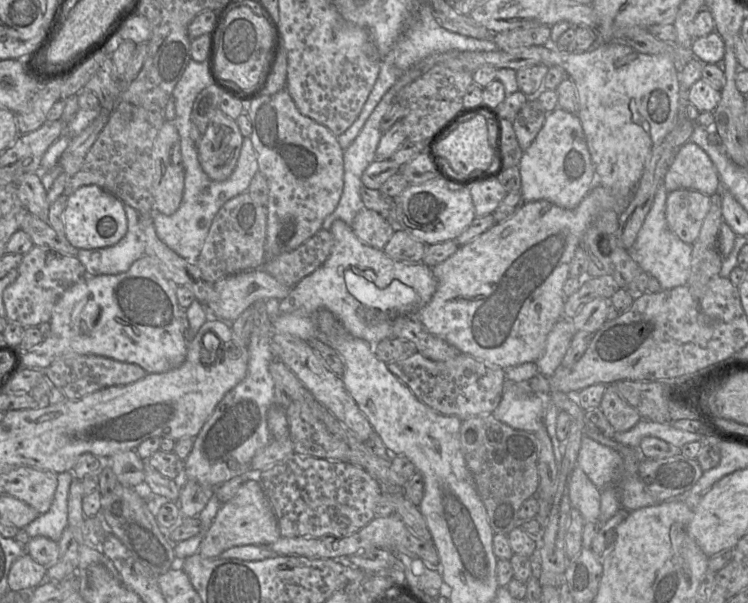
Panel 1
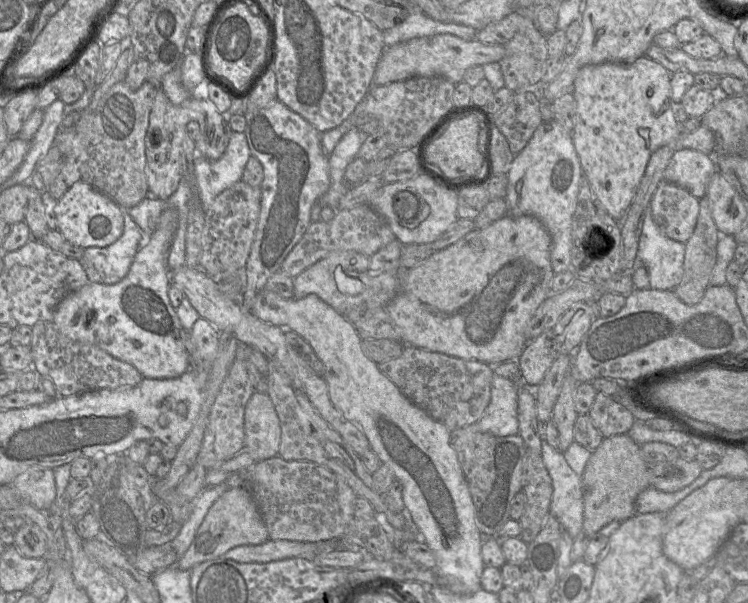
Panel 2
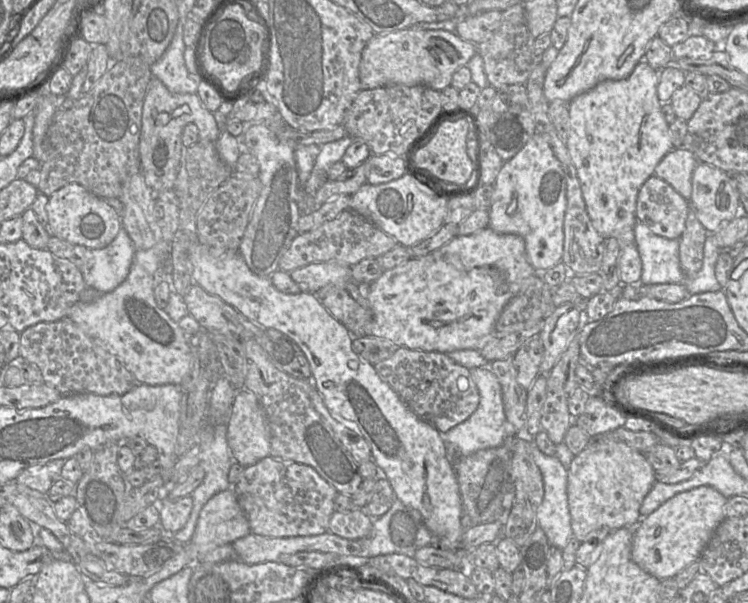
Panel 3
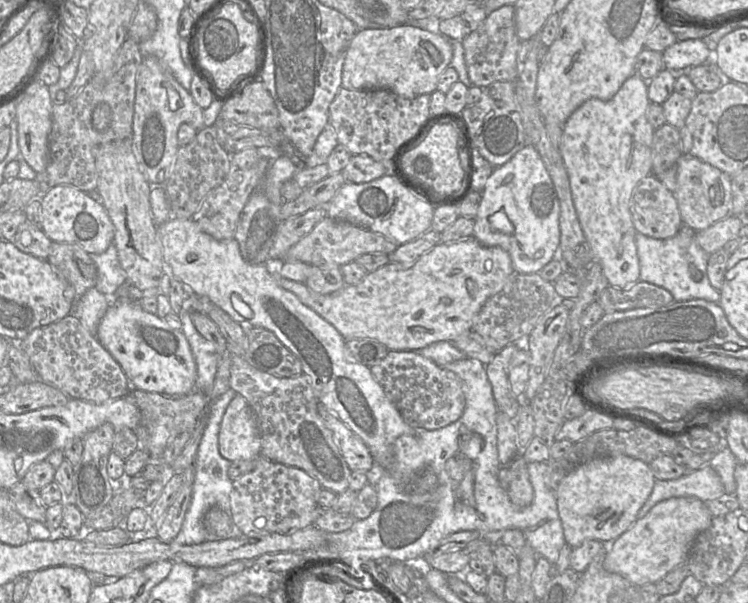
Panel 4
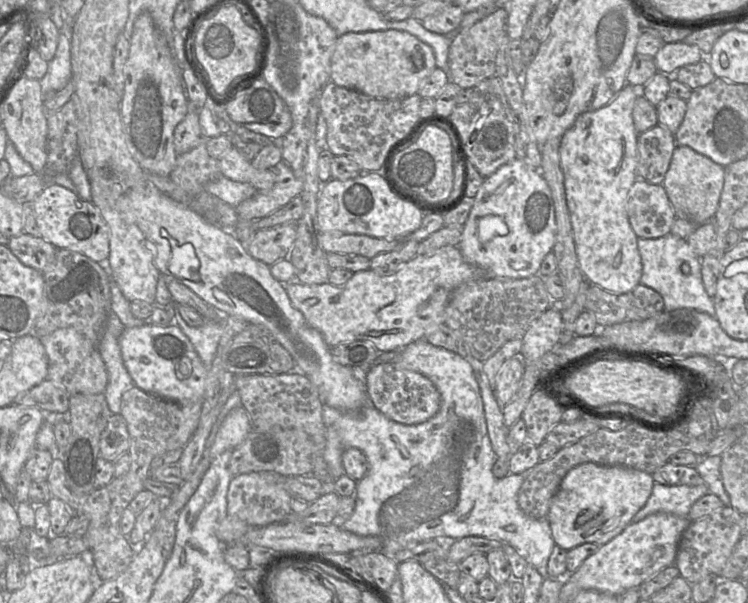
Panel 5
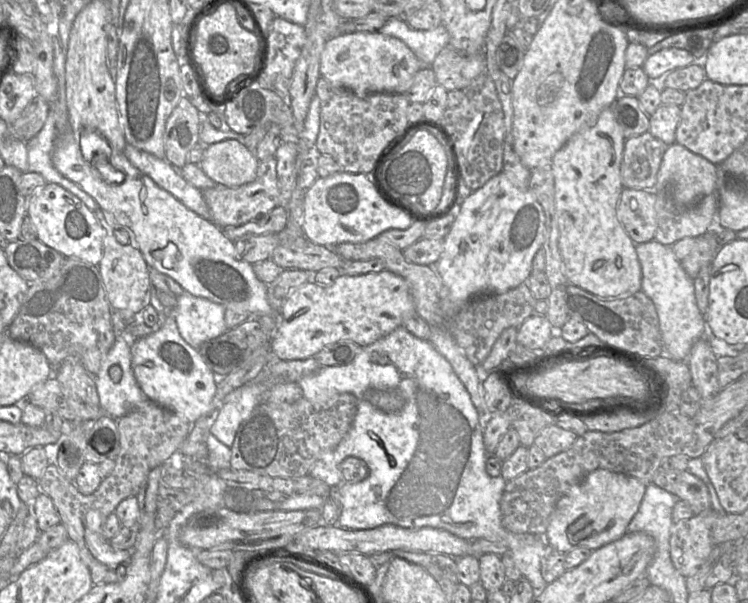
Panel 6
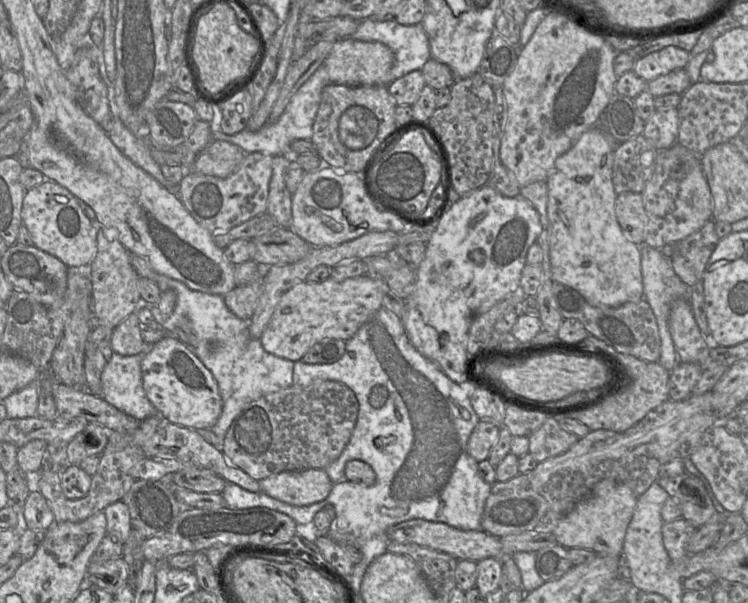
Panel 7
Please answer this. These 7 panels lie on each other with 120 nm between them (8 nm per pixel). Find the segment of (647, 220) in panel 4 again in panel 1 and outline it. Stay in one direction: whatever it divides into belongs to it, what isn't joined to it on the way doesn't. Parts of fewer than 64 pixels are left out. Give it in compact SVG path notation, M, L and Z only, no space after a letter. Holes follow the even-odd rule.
M691 189L667 192L665 218L668 228L683 242L692 245L699 236L710 209L710 197Z

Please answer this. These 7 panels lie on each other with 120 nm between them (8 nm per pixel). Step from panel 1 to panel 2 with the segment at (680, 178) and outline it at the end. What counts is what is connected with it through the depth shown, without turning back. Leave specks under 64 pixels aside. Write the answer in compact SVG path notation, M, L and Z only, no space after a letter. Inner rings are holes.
M681 149L673 153L664 170L663 180L676 184L701 199L706 195L707 185L716 171L716 164L709 155Z

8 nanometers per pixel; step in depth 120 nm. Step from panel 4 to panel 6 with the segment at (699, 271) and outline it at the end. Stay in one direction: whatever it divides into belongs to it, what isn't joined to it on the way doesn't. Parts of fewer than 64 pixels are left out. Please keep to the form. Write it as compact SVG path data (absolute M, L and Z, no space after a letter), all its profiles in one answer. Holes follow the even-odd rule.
M654 239L637 244L636 253L642 271L642 292L654 303L659 319L663 355L675 361L686 361L695 341L708 333L705 316L697 307L694 280L684 271L671 246Z

